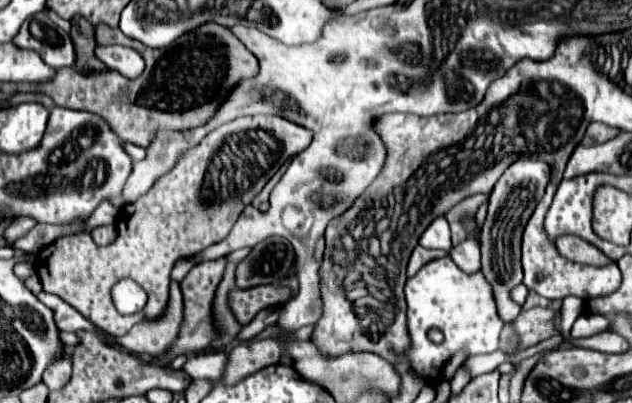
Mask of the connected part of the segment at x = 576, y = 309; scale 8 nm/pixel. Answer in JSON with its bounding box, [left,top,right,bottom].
[561,297,585,339]

